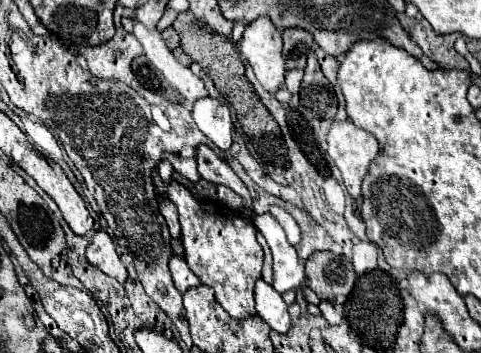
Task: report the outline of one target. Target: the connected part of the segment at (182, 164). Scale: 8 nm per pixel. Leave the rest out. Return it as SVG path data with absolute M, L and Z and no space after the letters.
M166 152L164 158L170 160L174 170L180 172L182 176L186 176L188 180L198 180L198 170L196 170L196 160L194 158L182 158L180 154L170 154L170 152Z

